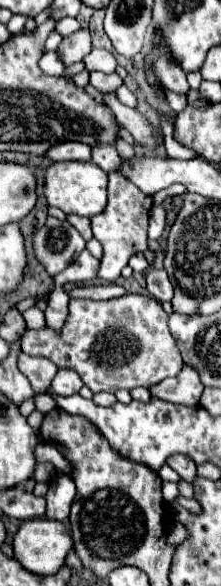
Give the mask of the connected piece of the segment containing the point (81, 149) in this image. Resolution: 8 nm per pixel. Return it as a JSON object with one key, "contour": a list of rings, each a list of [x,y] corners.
{"contour":[[[77,141],[57,143],[51,147],[51,151],[47,151],[45,157],[51,161],[91,161],[91,147]]]}

